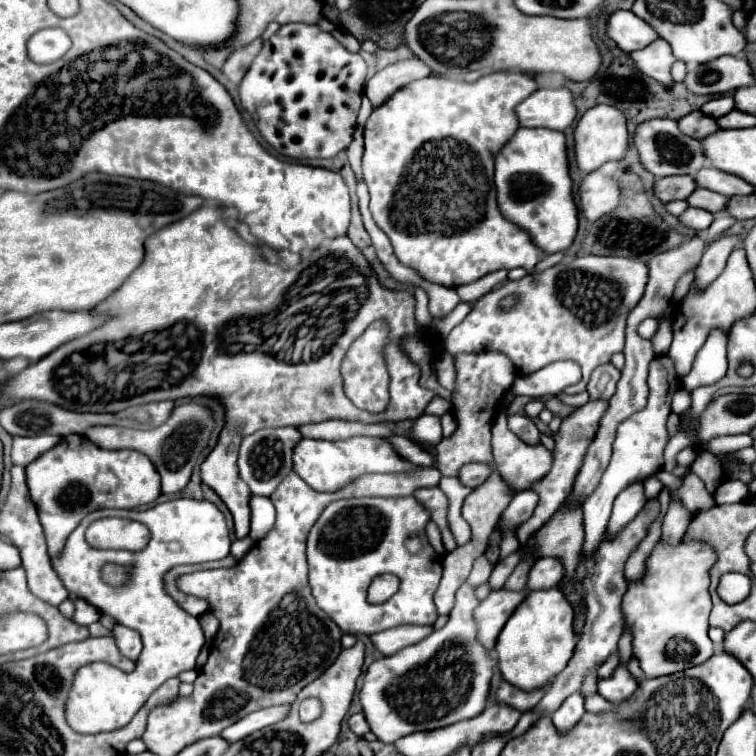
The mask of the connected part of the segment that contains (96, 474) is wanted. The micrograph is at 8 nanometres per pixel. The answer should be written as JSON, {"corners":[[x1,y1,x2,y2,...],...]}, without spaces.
{"corners":[[66,436,26,466,32,502,40,512,48,554,56,556,78,522,98,508,136,508,160,496,160,474,138,450,104,450,82,436]]}

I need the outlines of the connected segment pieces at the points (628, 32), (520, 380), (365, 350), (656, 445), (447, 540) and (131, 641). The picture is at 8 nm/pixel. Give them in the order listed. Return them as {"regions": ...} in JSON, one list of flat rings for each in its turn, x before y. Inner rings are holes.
{"regions":[[[618,10,618,14,612,14,608,20,608,36,624,50,624,52,634,52,640,48,646,48,654,40,658,40,658,32,638,18,634,12]],[[554,362,544,368,518,376,514,380,514,394,524,394,530,398,542,398,542,396,554,396,560,394,566,386,580,382,582,372,576,362]],[[384,319,372,322,364,334,348,348,344,360,342,360,342,378,344,378,344,390,346,396,362,410,380,412,385,410,389,402,389,375,383,358,382,349,386,346,389,327],[370,382,370,386,366,386],[370,388,370,390,366,390]],[[656,356,650,362,650,372,648,372,648,404,634,412,630,418,622,420,618,424,616,430,616,438,612,444,612,458,610,458,610,466,606,468,602,482,598,486,598,490,582,504,582,520,584,520,584,544,580,550,580,558,578,558,578,566,576,572,572,576,572,580,564,582,560,586,562,594,566,596,566,600,570,602,570,606,574,608,574,612,578,614,580,608,584,606,584,598,586,598,586,590,584,590,584,578,586,578,586,560,592,558,596,554,596,550,600,548,600,544,604,542,604,532,606,532,606,524,610,520,612,514,612,502,614,498,636,478,646,478,652,476,654,472,658,472,664,466,664,448,668,444,668,416,670,416,670,402,672,402,672,394,676,390,682,388,680,378,674,370,674,362,668,356]],[[418,488,414,492,414,496,430,510,432,514,432,520,438,524,440,532,442,532,442,540,444,540,444,546,448,550,454,550,456,548,456,540,450,532,450,524,448,524,448,498,446,494,440,490,440,488]],[[116,624,114,630,112,630,114,638,116,638,116,644,120,648,120,652,130,658,130,660,136,660,142,652,142,640,140,640,140,634,132,628,126,628,122,624]]]}

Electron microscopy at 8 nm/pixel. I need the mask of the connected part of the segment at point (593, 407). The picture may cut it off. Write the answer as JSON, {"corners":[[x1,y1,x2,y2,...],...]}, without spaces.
{"corners":[[600,398,598,400,590,400,588,404,580,406,570,418,566,418,562,422,562,426,560,426,560,432,554,434,554,442,556,442,554,464,552,464,550,474,542,482,538,482,538,486,534,486,534,490,538,492,539,502,533,515,526,522,522,523,516,531,520,544,524,544,535,531,542,528,552,518,552,514,562,506,566,496,570,494,572,484,574,484,574,480,576,480,576,476,578,476,578,472,582,468,586,450,588,450,590,442,594,440,596,430,600,426,600,418,604,416,606,410,608,410,608,400,600,400]]}

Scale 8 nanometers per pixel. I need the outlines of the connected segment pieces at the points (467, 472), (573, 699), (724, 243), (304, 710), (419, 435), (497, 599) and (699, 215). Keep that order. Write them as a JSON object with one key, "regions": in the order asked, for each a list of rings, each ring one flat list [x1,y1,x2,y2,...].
{"regions":[[[466,464,462,470,460,470,460,482,464,486,470,486,470,488,476,488,480,486,482,482,486,482,486,478,492,474,490,466,488,464]],[[572,694,570,698,566,698,566,702,562,702,562,706,550,716,554,728,560,734,568,734,582,718,584,714,584,698,582,694]],[[730,236,712,242,706,248,706,252,694,272,692,284,696,284,696,288,706,288,710,282,714,282,720,276,720,270,726,266,726,258,730,256,730,250,734,250,734,246,738,246,738,242,740,242,740,238,730,238]],[[306,698,300,702,300,720,314,722,322,714,322,704,316,698]],[[420,416,416,422,414,422,414,436,412,436,416,442,424,444,438,444,442,440,442,426,440,426,440,416]],[[494,590,486,600,480,602,474,616,478,622,478,640,492,650,496,646,496,638,504,628,506,620,512,616,516,606,526,598,528,590,512,592,512,590]],[[688,208,680,220,688,226,688,228,694,228,694,230,706,230,710,226,710,222,714,220,714,216,706,210,700,210,700,208]]]}

